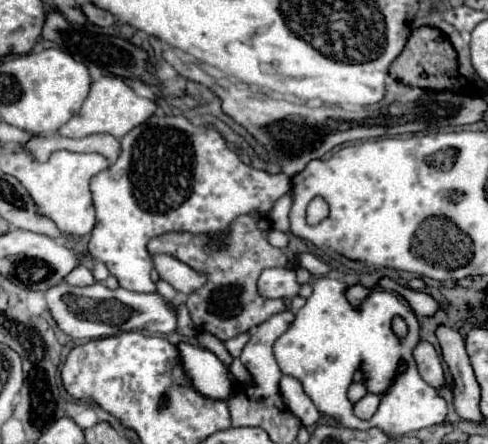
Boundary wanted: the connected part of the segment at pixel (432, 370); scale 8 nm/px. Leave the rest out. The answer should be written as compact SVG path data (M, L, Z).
M419 342L417 348L413 350L413 358L417 362L417 368L419 368L419 374L421 378L433 386L433 388L443 388L447 384L447 378L443 374L443 368L441 368L441 362L439 362L439 356L435 352L435 348L429 344L429 342Z

